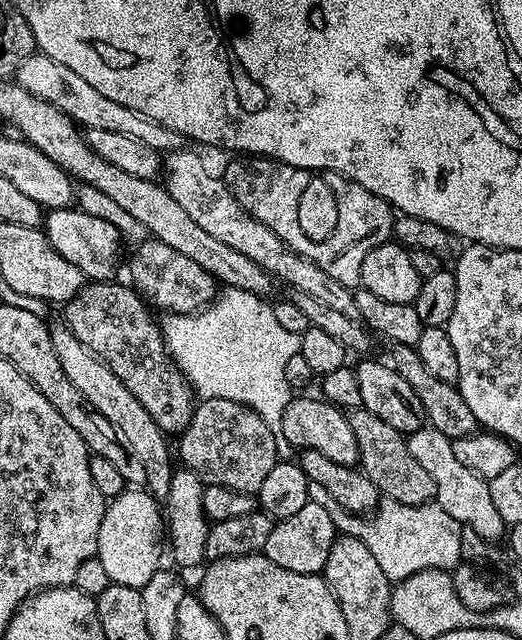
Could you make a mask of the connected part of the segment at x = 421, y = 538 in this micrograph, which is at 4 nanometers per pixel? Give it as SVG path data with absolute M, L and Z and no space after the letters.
M309 481L308 498L326 509L340 535L363 540L391 582L401 581L419 571L440 569L447 572L462 561L464 526L436 502L407 505L384 497L378 501L376 510L358 516L344 510L327 488L315 481Z

